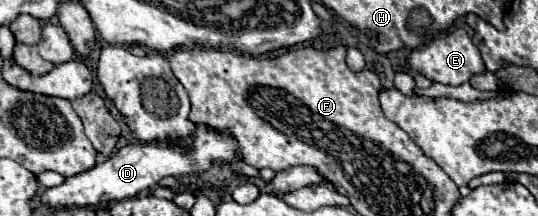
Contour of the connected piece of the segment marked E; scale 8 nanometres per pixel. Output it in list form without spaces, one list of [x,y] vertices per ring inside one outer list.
[[[453,29],[447,35],[433,39],[423,49],[413,51],[407,61],[409,61],[411,69],[415,69],[415,71],[423,73],[427,79],[431,79],[435,83],[443,83],[443,85],[461,85],[461,83],[467,83],[469,77],[481,75],[487,71],[479,49],[473,45],[471,37],[463,29]]]

